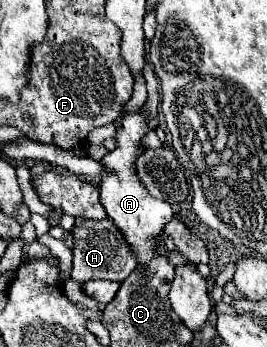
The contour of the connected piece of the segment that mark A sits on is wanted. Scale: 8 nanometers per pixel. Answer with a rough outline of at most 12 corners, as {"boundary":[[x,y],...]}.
{"boundary":[[144,107],[116,119],[102,157],[100,203],[146,265],[152,237],[174,217],[140,183],[136,159],[150,131]]}

